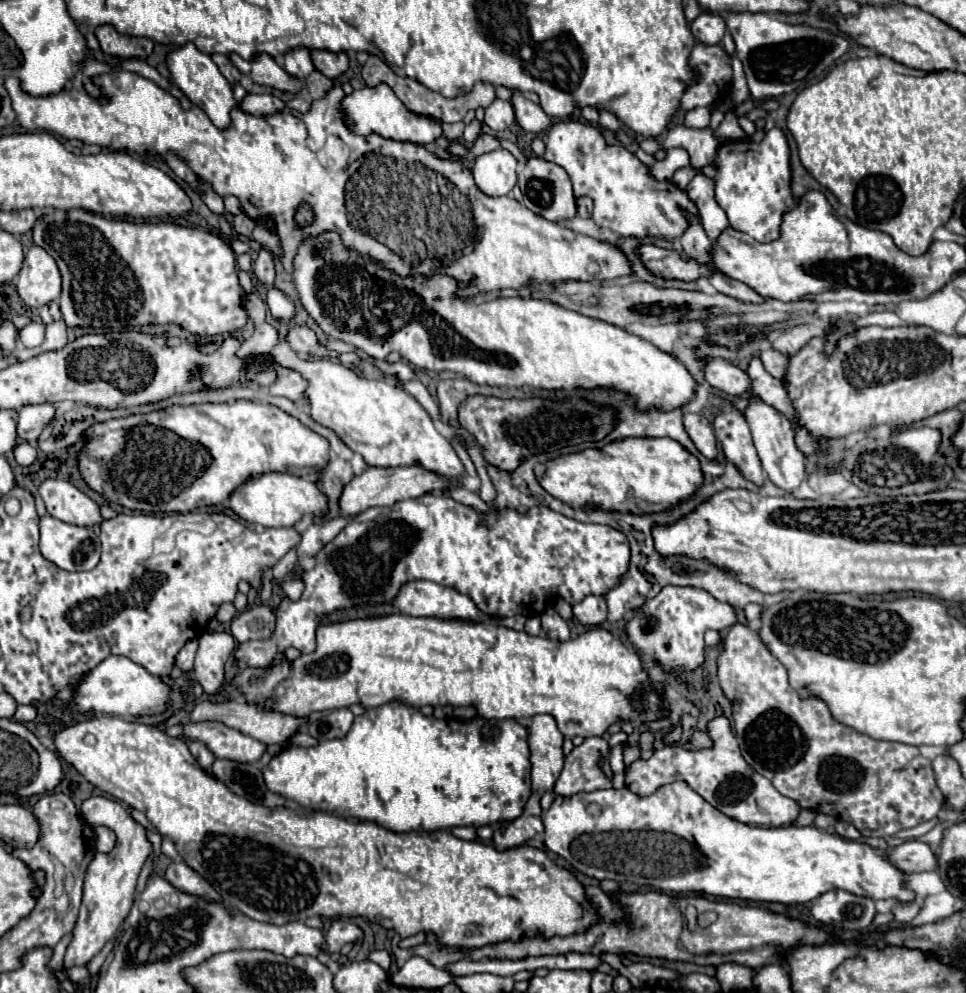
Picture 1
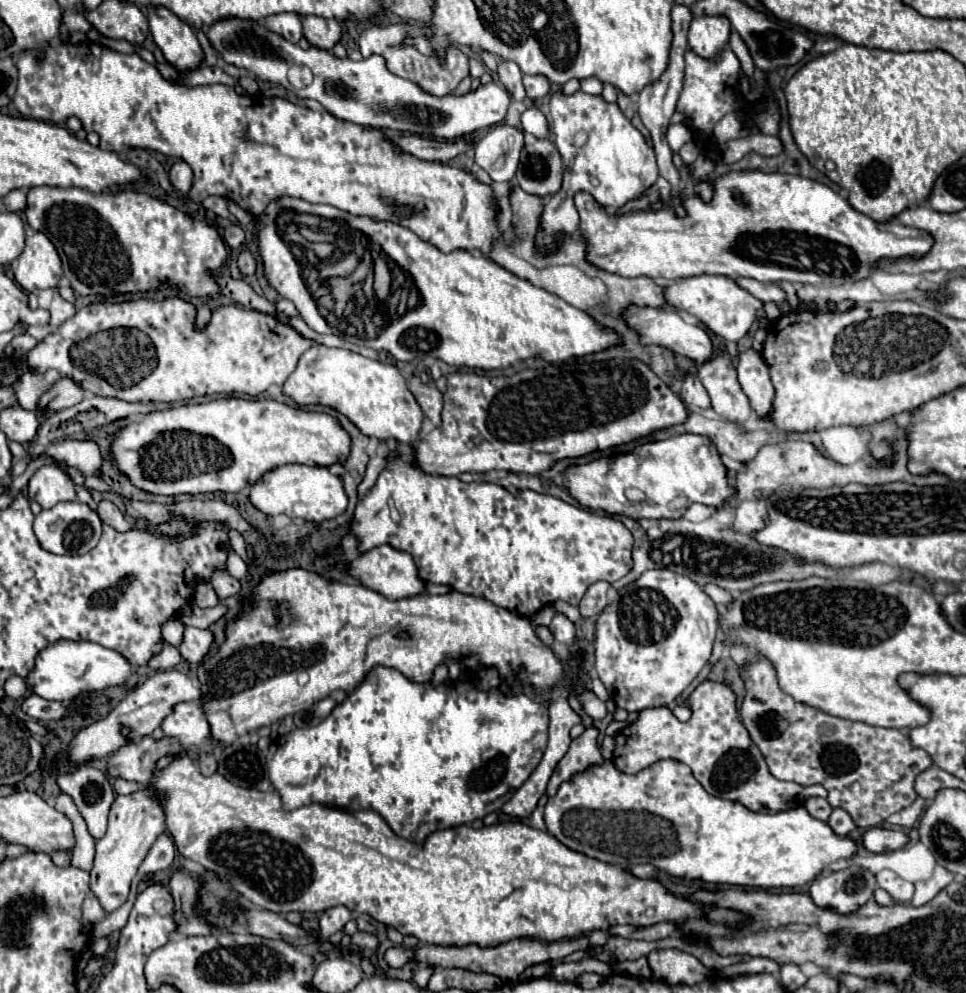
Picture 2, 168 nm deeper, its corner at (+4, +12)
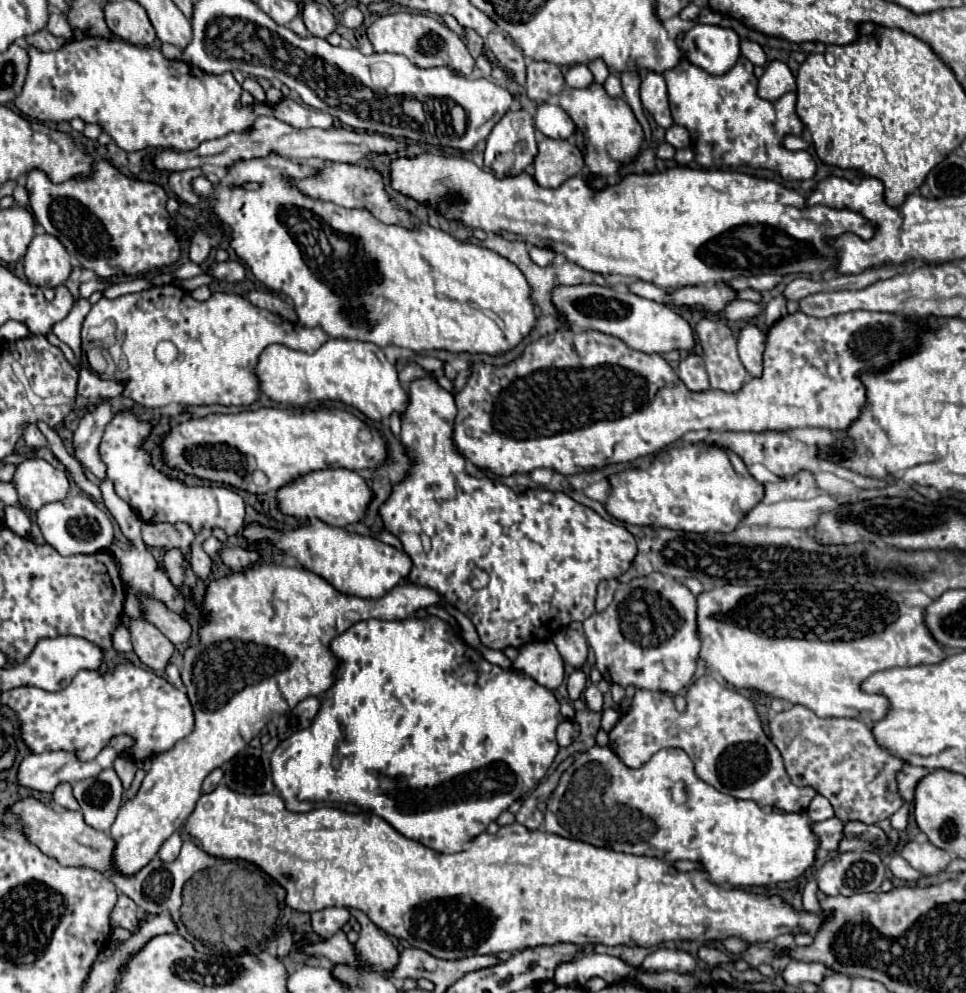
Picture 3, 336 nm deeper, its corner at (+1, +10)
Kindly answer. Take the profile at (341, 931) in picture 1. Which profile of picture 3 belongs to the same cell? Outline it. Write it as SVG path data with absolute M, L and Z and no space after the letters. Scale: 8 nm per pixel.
M329 907L321 909L311 915L311 925L315 933L319 933L323 939L329 939L333 933L337 933L347 921L349 921L349 911L343 907Z

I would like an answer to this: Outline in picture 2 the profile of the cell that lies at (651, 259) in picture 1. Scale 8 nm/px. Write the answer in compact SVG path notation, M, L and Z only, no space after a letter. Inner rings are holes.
M730 171L726 175L720 175L720 177L714 177L710 179L712 183L712 189L714 189L714 195L710 201L702 201L700 195L696 193L680 193L680 203L686 211L684 217L678 217L674 211L672 211L672 203L670 201L664 201L664 205L658 209L658 211L652 211L652 209L634 209L630 213L622 213L622 215L608 215L606 209L588 193L576 193L574 195L574 203L576 203L576 209L580 213L580 231L582 231L582 237L586 239L586 261L598 269L604 269L608 273L614 273L614 275L622 275L622 277L650 277L650 279L686 279L686 277L692 277L692 275L732 275L732 279L736 277L752 277L752 279L758 279L762 283L778 283L778 281L788 281L788 283L832 283L832 285L844 285L844 283L854 283L854 281L862 281L866 279L866 275L870 275L874 269L872 269L872 263L876 259L882 259L882 257L888 257L888 259L896 259L896 257L904 257L904 255L914 255L914 257L920 257L920 255L926 255L932 247L932 237L926 233L926 231L920 231L920 229L912 229L912 227L904 227L904 225L898 225L894 221L886 221L886 223L880 223L880 221L874 221L872 217L856 211L844 197L840 197L838 193L834 193L830 187L818 183L818 181L812 181L812 179L804 179L800 175L782 175L782 173L764 173L764 171ZM734 191L742 193L742 199L736 199L734 197Z

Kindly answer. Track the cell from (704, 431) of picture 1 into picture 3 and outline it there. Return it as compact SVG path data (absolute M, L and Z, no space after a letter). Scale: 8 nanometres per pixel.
M689 353L681 363L679 363L679 371L677 371L679 379L685 383L687 389L695 391L695 393L703 393L709 387L709 379L707 379L707 371L703 365L703 359L695 353Z

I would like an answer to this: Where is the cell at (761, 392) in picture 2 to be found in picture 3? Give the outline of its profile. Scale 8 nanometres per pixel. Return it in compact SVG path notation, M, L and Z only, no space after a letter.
M747 325L741 329L739 339L737 339L737 349L739 349L739 359L747 373L751 377L761 377L763 373L763 351L765 351L765 333L761 333L757 327Z

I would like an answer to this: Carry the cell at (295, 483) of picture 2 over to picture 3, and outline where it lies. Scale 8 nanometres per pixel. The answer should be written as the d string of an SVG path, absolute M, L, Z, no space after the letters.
M323 469L323 471L311 471L305 473L291 483L283 485L277 491L277 503L279 511L297 519L311 519L317 517L323 523L331 527L345 527L349 523L357 523L371 501L373 493L367 485L367 481L349 469Z

